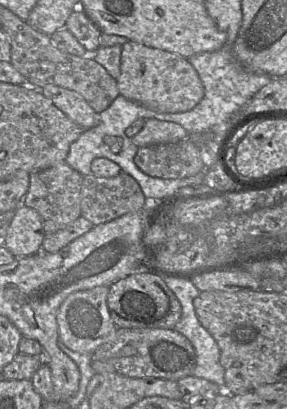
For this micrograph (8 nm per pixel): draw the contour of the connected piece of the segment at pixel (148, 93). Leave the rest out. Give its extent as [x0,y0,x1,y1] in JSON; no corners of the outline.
[119,41,204,113]

